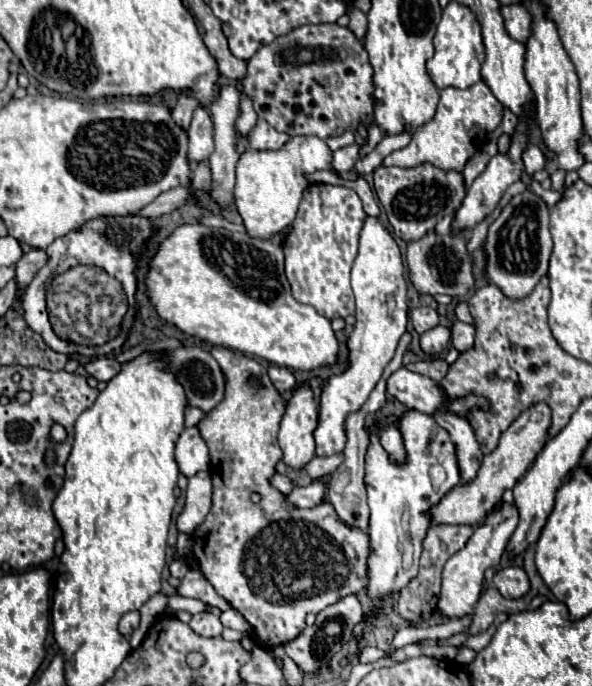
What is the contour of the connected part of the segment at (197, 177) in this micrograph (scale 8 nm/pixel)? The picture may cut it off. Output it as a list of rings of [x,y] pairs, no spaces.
[[[200,163],[194,171],[194,179],[192,179],[194,187],[202,187],[206,191],[210,191],[210,169],[206,163]]]

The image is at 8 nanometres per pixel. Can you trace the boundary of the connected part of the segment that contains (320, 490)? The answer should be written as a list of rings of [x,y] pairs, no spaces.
[[[318,479],[306,487],[296,487],[288,495],[288,501],[296,507],[318,507],[324,501],[324,497],[326,497],[326,481]]]

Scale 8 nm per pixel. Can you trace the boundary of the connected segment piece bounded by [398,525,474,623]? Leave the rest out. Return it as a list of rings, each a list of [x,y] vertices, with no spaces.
[[[432,525],[428,529],[428,535],[424,539],[424,553],[420,557],[420,573],[400,591],[400,599],[398,599],[398,613],[406,621],[420,623],[430,619],[430,615],[436,611],[436,597],[440,593],[442,567],[456,551],[460,551],[468,543],[472,533],[474,533],[474,527],[470,525]]]

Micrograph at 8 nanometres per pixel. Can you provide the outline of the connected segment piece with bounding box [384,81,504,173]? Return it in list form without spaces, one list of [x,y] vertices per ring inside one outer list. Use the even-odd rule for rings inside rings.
[[[478,81],[468,89],[442,89],[436,117],[428,125],[420,127],[420,133],[414,133],[412,141],[404,149],[390,153],[384,159],[384,165],[418,167],[422,163],[430,163],[442,169],[444,173],[446,171],[462,173],[468,159],[478,151],[480,141],[484,141],[486,135],[492,133],[502,123],[502,113],[504,113],[502,103],[492,95],[492,91],[484,81]]]

